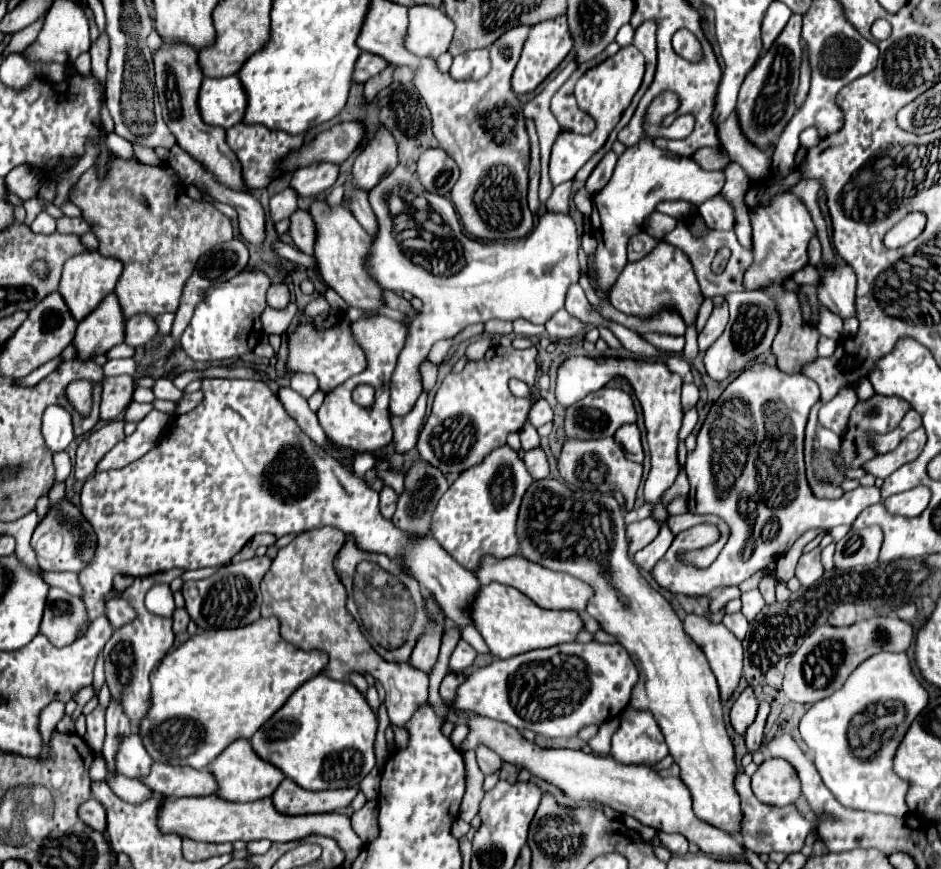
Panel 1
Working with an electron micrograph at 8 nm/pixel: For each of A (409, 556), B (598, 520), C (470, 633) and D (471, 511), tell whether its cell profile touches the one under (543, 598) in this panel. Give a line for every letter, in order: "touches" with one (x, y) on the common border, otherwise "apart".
A: touches (478, 578)
B: touches (565, 573)
C: apart
D: touches (494, 557)

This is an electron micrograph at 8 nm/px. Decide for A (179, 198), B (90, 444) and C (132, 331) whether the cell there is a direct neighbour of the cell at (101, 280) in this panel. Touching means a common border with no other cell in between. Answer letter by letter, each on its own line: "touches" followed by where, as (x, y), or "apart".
A: touches (113, 258)
B: apart
C: apart

